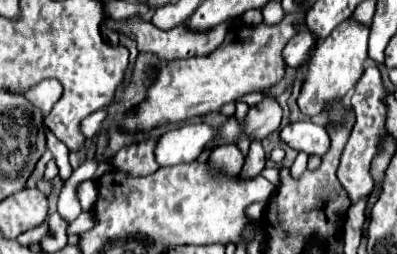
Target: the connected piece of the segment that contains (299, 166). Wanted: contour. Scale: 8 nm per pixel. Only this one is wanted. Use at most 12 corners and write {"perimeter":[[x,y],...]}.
{"perimeter":[[300,152],[290,166],[292,178],[300,178],[306,170],[308,154]]}

